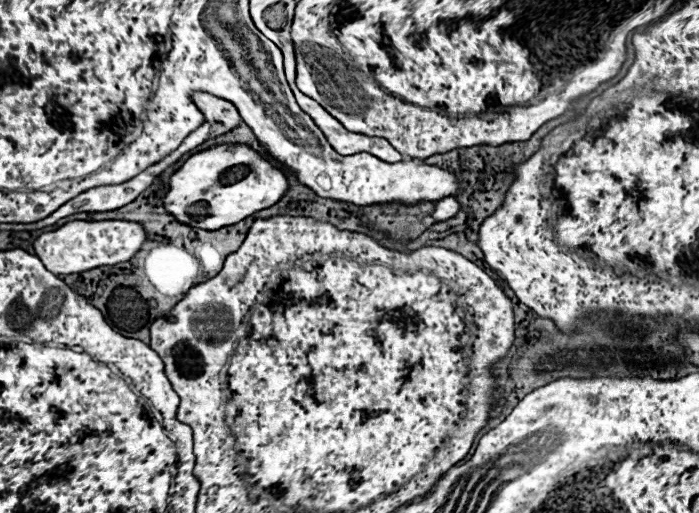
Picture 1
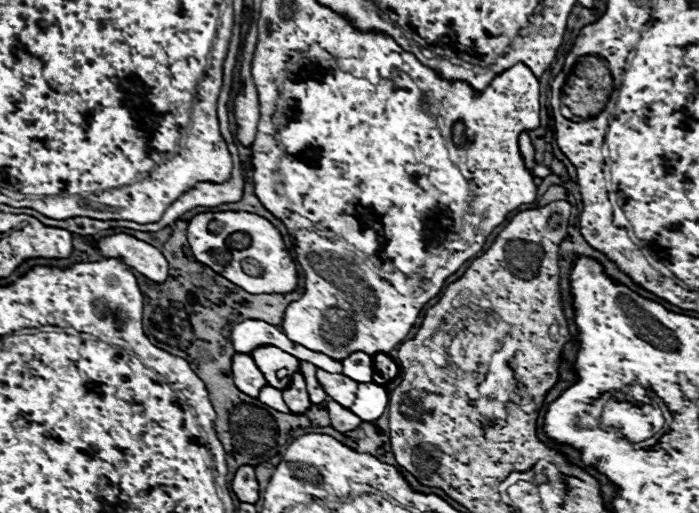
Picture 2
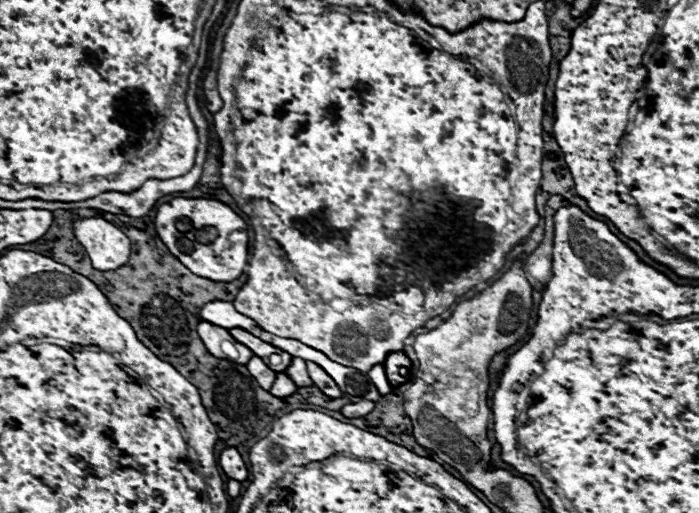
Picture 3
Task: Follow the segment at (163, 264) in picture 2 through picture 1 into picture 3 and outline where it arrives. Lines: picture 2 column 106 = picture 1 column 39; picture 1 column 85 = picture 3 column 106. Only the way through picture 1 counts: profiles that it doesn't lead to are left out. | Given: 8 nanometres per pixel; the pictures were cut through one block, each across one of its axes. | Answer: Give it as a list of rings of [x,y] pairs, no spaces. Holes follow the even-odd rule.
[[[86,218],[74,222],[76,240],[84,246],[92,266],[100,272],[116,270],[124,266],[130,258],[130,240],[104,218]]]

